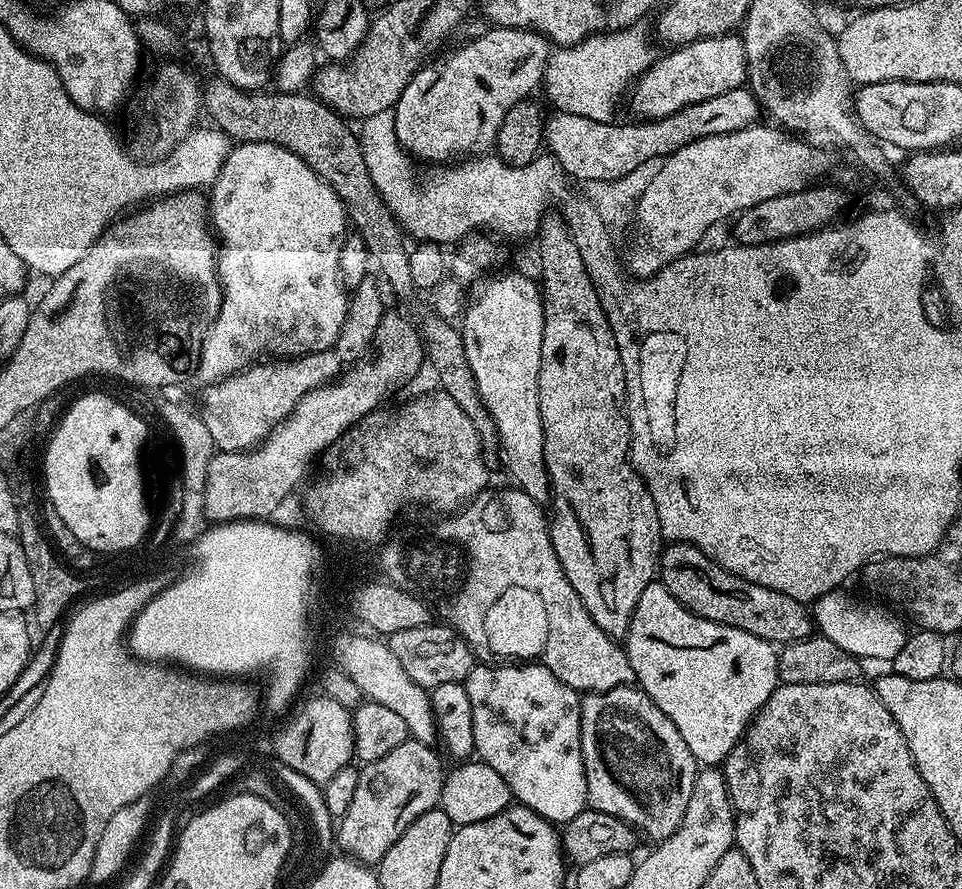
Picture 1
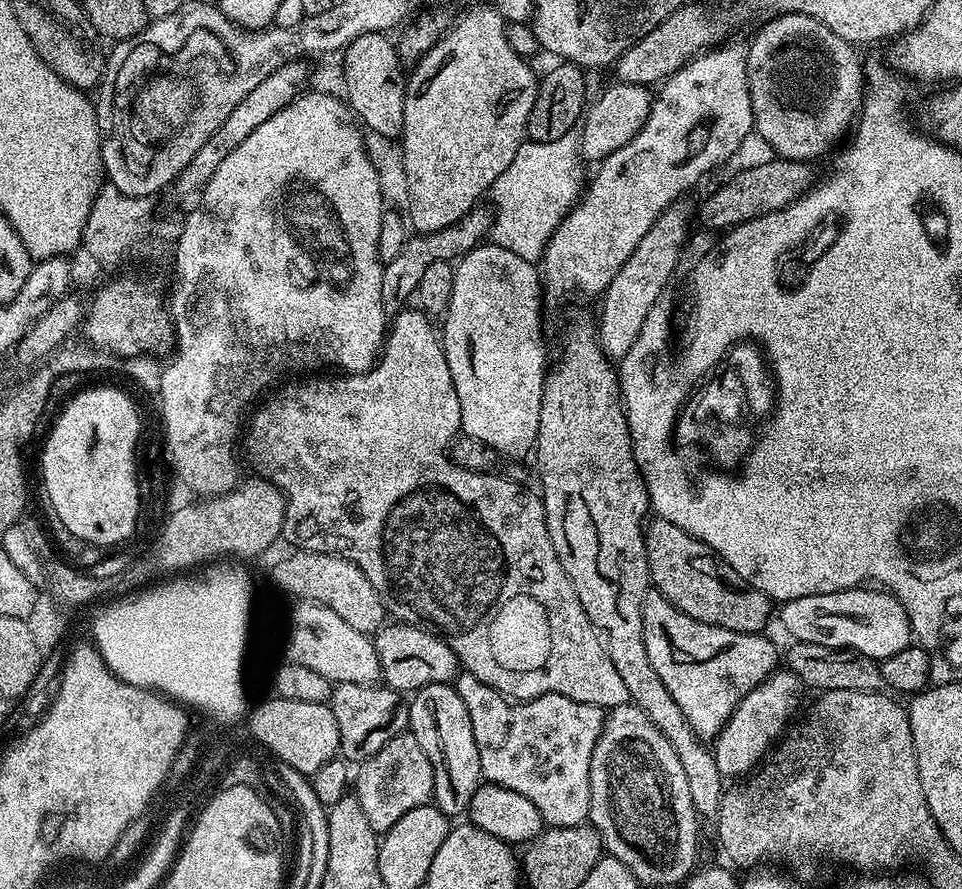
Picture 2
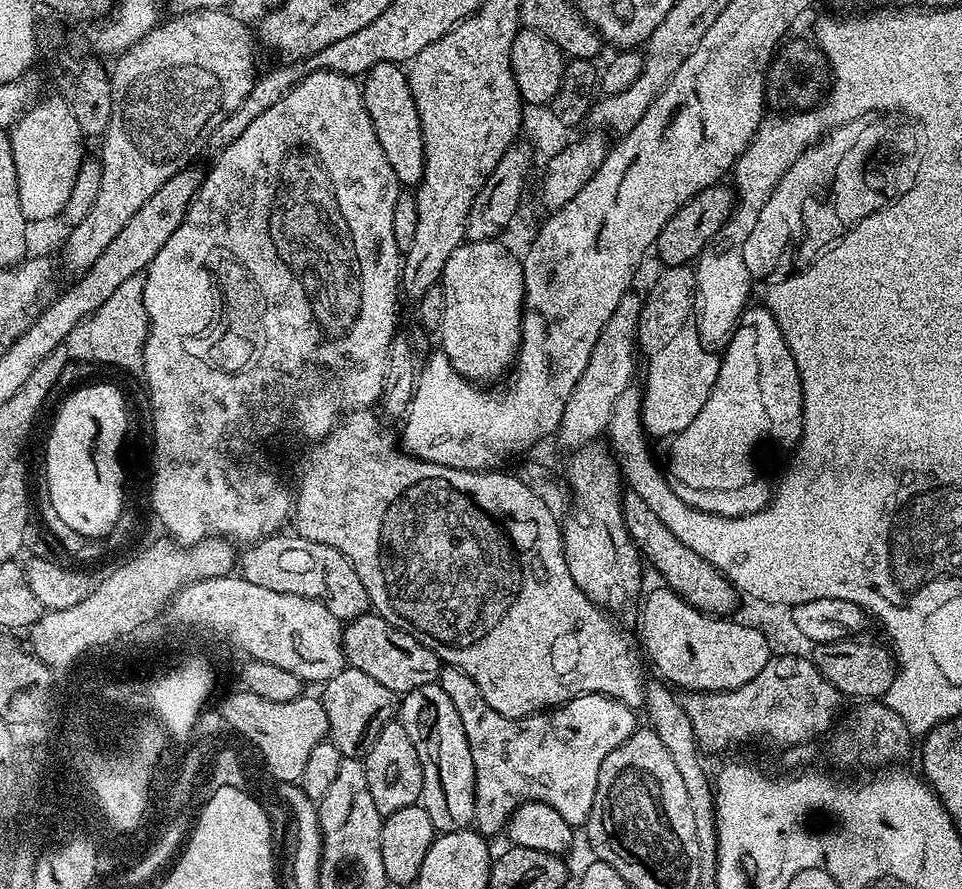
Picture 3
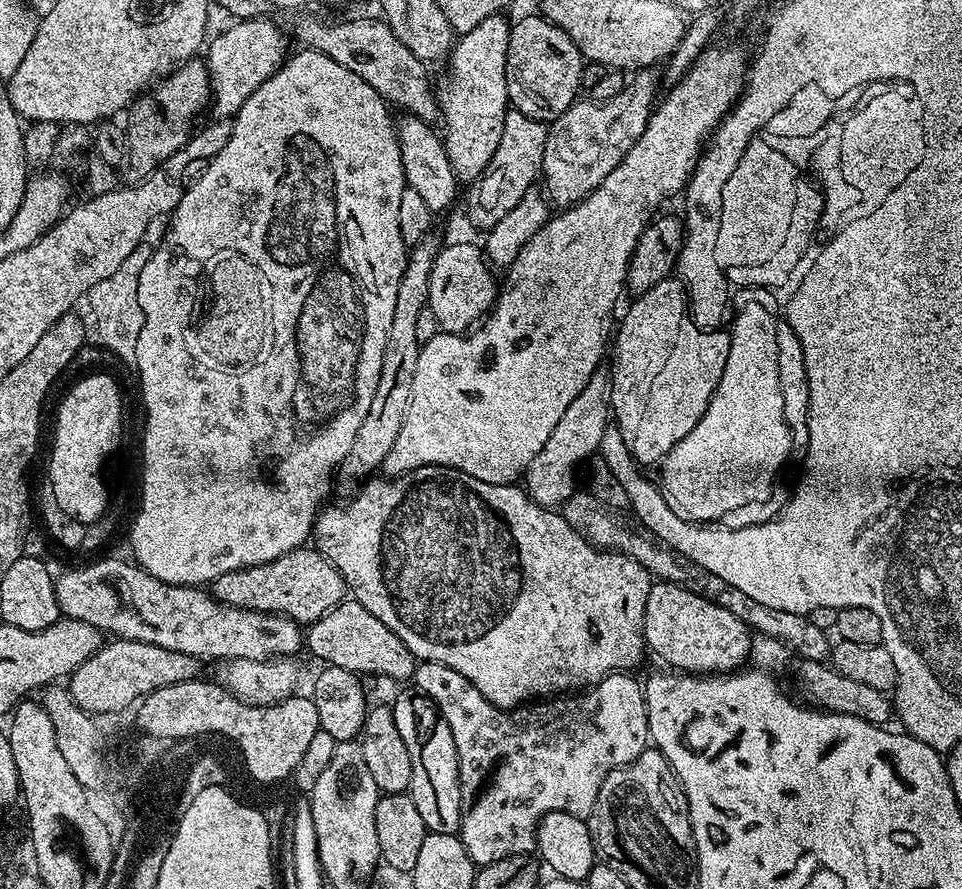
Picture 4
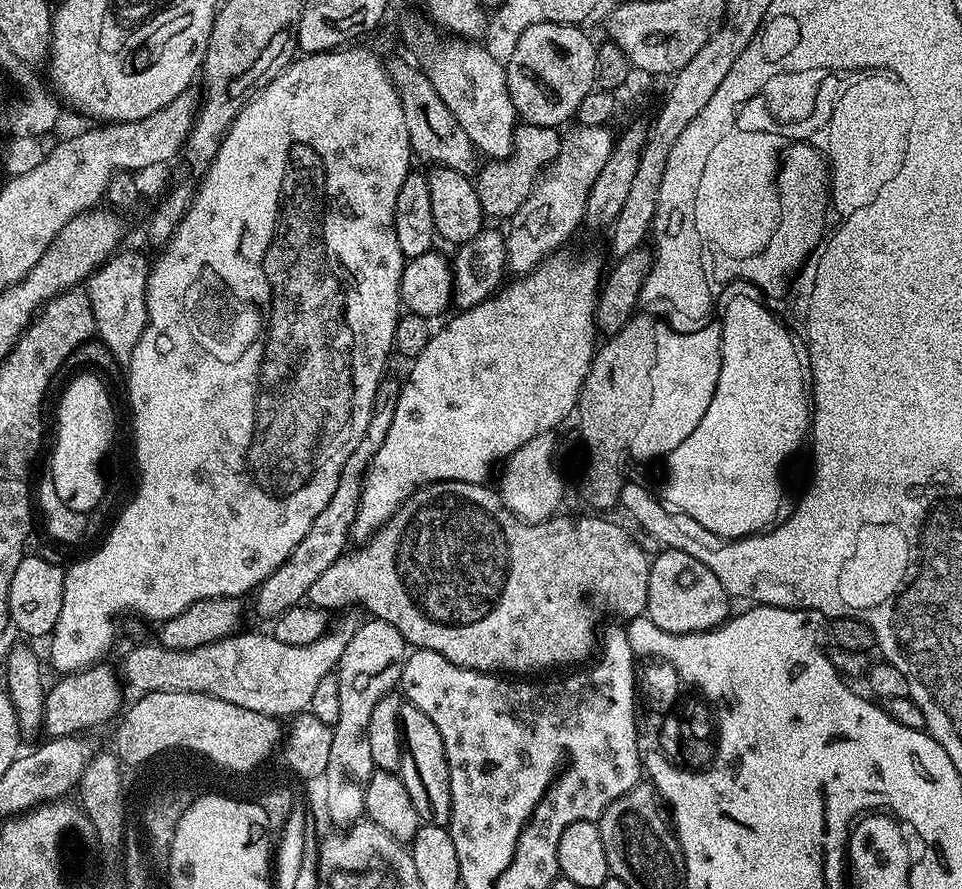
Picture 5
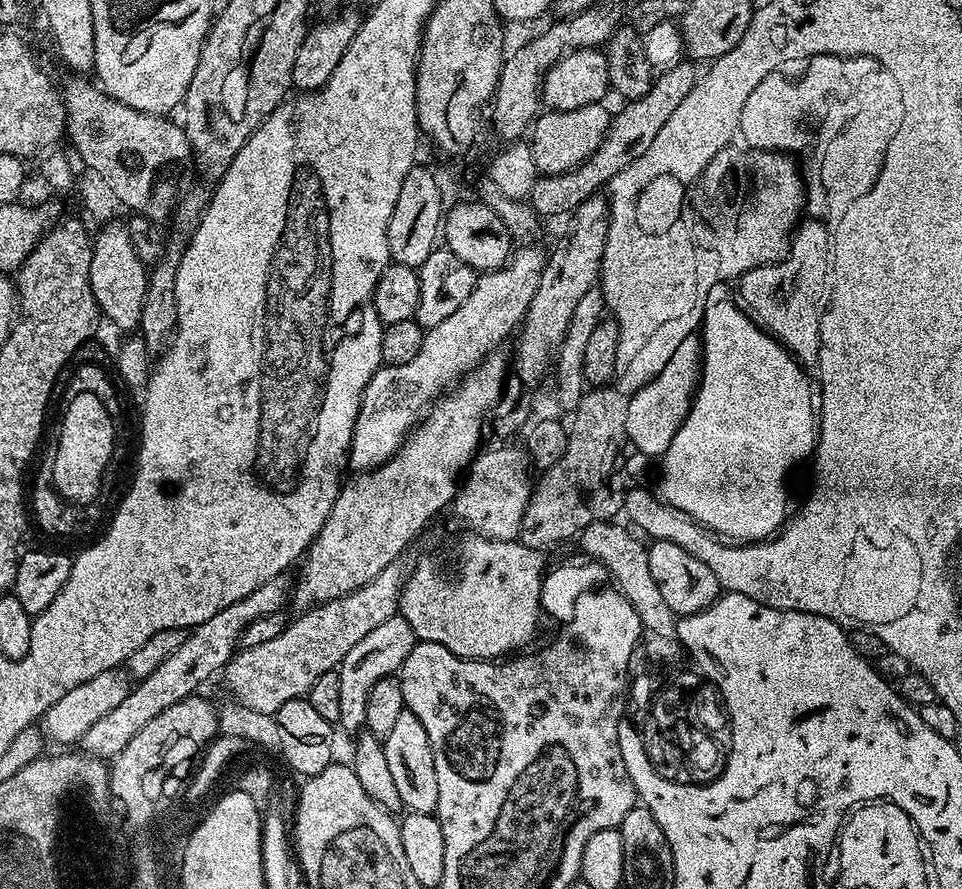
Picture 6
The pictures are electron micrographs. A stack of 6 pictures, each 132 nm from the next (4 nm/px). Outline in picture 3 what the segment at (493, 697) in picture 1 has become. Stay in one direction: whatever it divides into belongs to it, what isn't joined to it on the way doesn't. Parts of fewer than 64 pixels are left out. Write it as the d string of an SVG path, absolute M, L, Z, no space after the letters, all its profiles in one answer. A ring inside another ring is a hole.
M444 666L440 669L440 678L438 681L440 688L446 690L446 695L454 702L454 710L458 710L458 718L462 718L462 726L466 730L466 738L470 742L470 750L472 751L472 757L474 758L474 778L476 779L476 819L474 821L475 827L479 829L481 833L489 834L488 832L496 832L505 827L508 823L509 816L512 815L512 812L517 808L519 804L526 804L530 800L541 800L543 804L549 804L555 808L561 810L569 810L568 808L581 808L581 810L587 810L594 806L594 794L598 790L598 774L602 770L602 762L606 758L606 754L610 754L618 746L622 746L622 742L626 742L635 732L638 730L638 723L636 724L636 715L637 713L626 707L620 700L615 700L610 696L604 696L601 692L591 692L585 696L579 696L573 700L567 700L565 704L559 705L562 710L560 718L564 718L564 740L560 740L560 744L554 744L560 746L560 754L558 756L550 756L550 762L544 762L540 756L532 756L532 760L536 760L536 764L518 764L514 766L512 762L506 762L506 742L504 738L498 738L506 728L498 728L498 720L501 720L504 716L498 714L498 710L494 710L486 702L486 698L482 698L482 694L478 690L478 686L474 686L474 682L471 680L468 675L462 671L461 668L453 668L451 666Z

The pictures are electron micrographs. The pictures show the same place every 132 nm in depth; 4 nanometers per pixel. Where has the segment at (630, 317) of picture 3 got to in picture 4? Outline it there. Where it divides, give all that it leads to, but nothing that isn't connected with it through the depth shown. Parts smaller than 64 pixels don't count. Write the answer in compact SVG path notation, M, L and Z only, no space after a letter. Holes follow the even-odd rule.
M598 370L586 382L582 394L566 406L566 414L558 418L558 426L554 426L554 434L546 438L542 450L534 454L534 462L526 470L526 491L534 503L541 506L562 506L576 491L573 484L573 469L593 455L600 447L602 438L609 431L612 381L609 373Z

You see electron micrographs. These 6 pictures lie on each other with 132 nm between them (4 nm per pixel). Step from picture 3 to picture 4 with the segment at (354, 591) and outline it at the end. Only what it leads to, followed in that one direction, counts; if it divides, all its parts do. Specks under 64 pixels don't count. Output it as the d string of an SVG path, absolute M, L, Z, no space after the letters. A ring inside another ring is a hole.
M312 546L290 550L268 564L255 564L222 574L212 581L210 591L223 604L231 604L234 608L251 608L254 612L289 616L301 626L313 624L346 599L342 574Z

